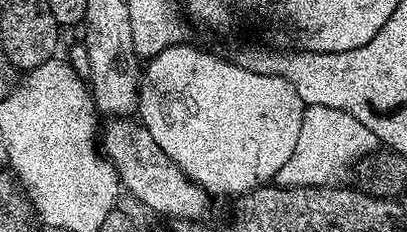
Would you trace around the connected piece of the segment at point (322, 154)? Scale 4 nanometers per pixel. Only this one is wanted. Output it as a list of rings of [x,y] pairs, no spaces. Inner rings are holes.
[[[305,106],[302,125],[298,133],[298,141],[294,145],[294,153],[290,153],[290,161],[282,169],[278,169],[274,183],[279,187],[322,186],[340,181],[344,174],[359,159],[372,155],[378,148],[378,140],[362,121],[350,117],[350,113],[342,113],[338,109]]]

